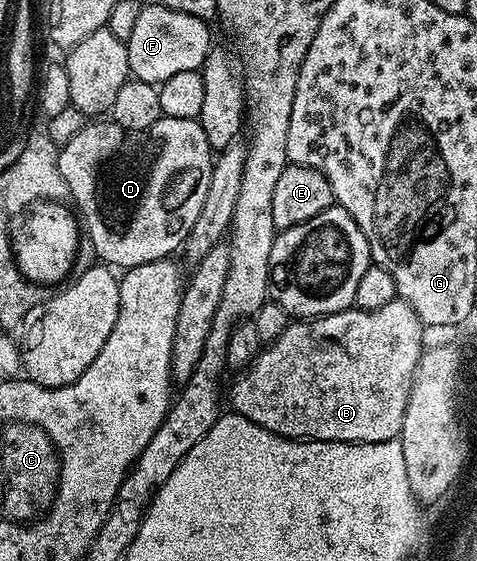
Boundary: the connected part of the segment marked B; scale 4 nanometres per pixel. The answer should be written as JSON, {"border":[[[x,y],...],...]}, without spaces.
{"border":[[[399,300],[373,310],[349,308],[320,318],[296,320],[232,382],[232,406],[237,414],[283,438],[318,442],[385,442],[400,437],[416,365],[426,349],[426,327],[410,304]]]}

